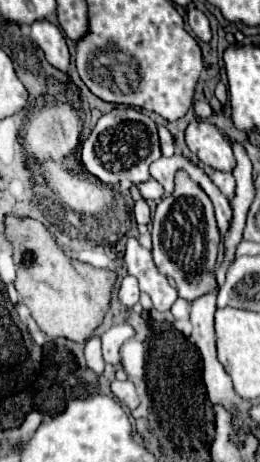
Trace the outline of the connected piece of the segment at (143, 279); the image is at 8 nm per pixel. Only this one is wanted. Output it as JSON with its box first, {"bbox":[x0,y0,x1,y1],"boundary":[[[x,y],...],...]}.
{"bbox":[123,236,177,312],"boundary":[[[135,236],[127,238],[123,260],[125,260],[127,272],[139,280],[139,288],[151,296],[155,310],[159,312],[169,310],[177,300],[177,290],[169,286],[167,276],[163,276],[157,270],[151,258],[151,252],[145,250]]]}

